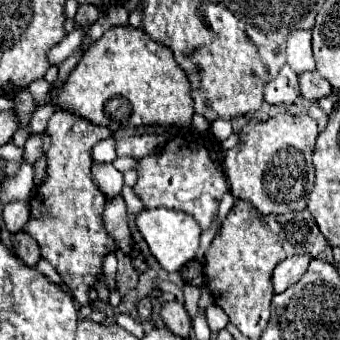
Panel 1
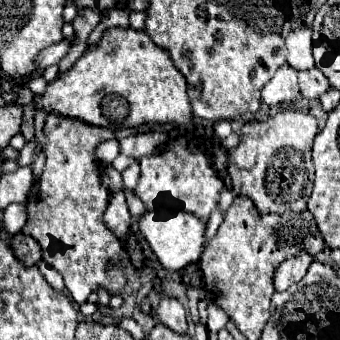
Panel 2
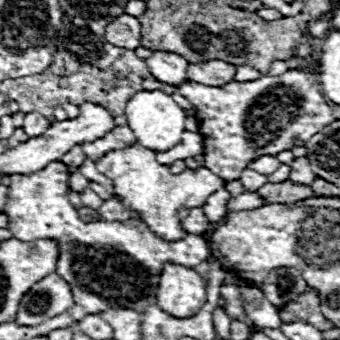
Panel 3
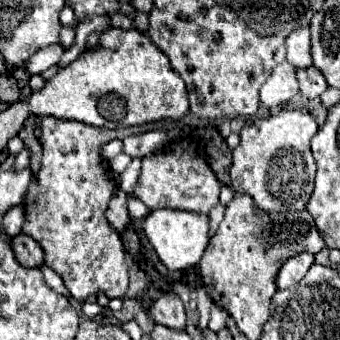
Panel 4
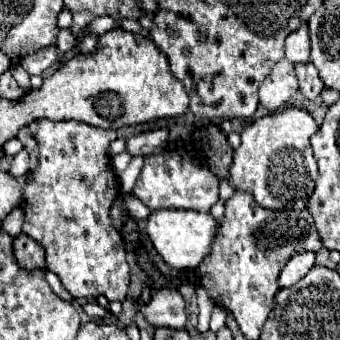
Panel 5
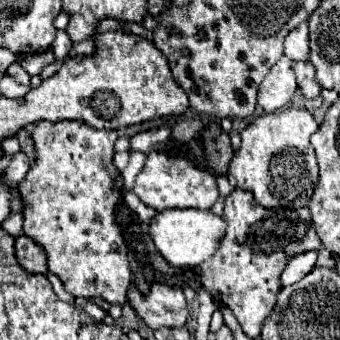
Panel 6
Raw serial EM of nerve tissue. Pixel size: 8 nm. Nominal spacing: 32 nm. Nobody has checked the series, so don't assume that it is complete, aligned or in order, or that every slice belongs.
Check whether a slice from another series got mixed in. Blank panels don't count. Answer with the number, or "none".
3

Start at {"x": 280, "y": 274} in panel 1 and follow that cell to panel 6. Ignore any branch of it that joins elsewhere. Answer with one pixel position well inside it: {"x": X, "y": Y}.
{"x": 299, "y": 267}

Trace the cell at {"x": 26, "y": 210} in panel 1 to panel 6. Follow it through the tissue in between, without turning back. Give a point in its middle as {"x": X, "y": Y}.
{"x": 13, "y": 225}

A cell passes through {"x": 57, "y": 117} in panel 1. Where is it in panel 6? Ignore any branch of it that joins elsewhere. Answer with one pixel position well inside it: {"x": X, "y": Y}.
{"x": 70, "y": 198}

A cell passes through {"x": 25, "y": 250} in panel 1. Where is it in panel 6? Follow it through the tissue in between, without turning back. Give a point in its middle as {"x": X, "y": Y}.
{"x": 30, "y": 256}

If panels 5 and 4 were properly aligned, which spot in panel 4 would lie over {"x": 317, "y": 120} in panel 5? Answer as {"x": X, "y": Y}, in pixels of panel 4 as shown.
{"x": 317, "y": 120}

